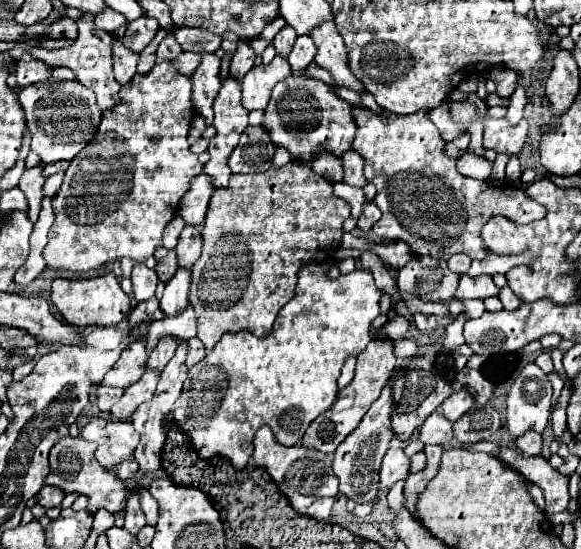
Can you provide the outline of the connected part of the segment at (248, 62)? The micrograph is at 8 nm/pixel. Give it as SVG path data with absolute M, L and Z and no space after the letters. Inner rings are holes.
M241 40L237 52L235 52L233 60L231 60L231 70L229 70L229 74L231 74L233 78L239 78L239 82L241 82L243 76L255 66L255 56L257 56L257 54L255 54L253 48L249 46L249 42L247 42L247 40Z

